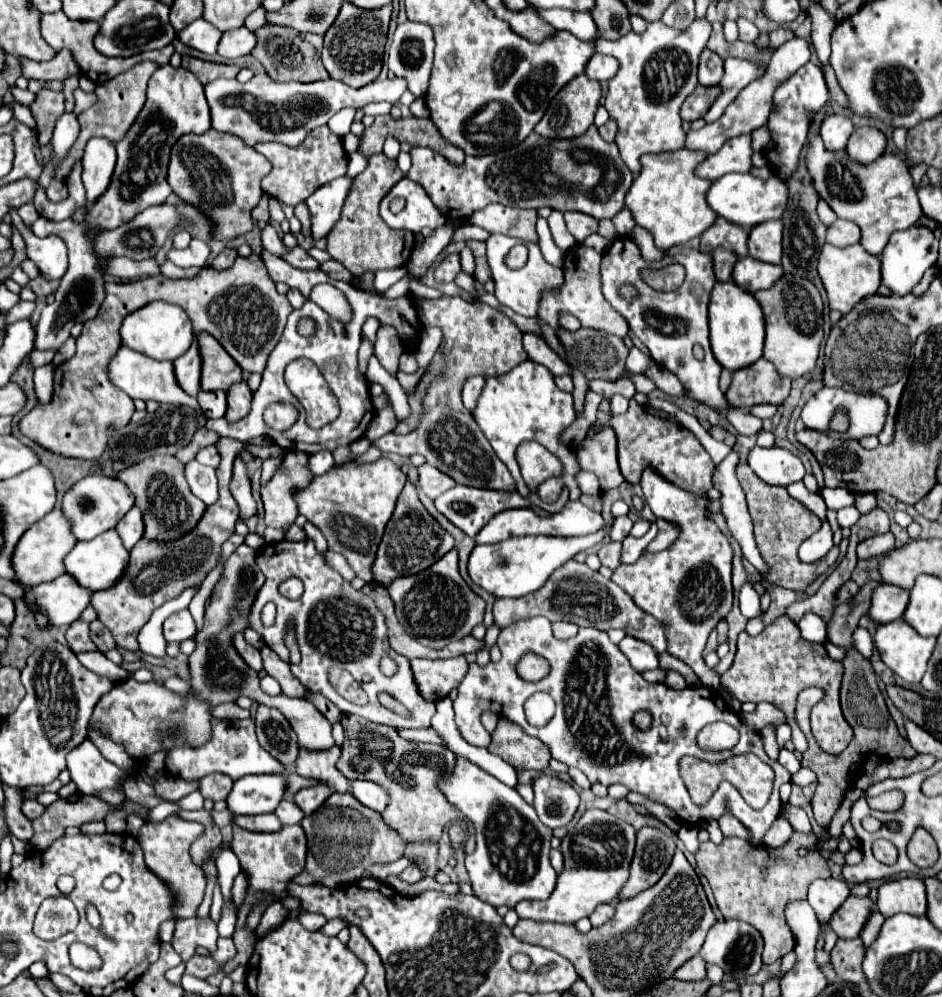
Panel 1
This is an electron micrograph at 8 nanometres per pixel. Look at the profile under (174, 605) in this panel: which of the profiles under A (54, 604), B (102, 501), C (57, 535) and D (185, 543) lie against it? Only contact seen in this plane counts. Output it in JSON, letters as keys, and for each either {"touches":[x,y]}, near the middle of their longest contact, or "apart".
{"A":"apart","B":"apart","C":"apart","D":{"touches":[159,607]}}

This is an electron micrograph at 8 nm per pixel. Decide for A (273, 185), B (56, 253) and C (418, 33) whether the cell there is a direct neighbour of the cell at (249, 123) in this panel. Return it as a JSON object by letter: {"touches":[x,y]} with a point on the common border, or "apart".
{"A":{"touches":[286,143]},"B":"apart","C":{"touches":[402,78]}}

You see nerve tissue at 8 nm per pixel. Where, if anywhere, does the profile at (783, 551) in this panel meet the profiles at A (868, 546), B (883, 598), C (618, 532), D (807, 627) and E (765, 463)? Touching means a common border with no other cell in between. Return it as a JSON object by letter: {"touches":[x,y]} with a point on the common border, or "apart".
{"A":"apart","B":"apart","C":"apart","D":"apart","E":{"touches":[762,479]}}

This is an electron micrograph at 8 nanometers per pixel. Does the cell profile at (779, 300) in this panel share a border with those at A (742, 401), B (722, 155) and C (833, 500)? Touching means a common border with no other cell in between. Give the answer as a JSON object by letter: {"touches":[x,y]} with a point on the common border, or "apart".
{"A":{"touches":[775,368]},"B":"apart","C":"apart"}

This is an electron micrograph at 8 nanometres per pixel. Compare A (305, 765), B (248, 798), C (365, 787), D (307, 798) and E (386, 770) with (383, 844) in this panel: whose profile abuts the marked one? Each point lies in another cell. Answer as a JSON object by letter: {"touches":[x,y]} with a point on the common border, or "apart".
{"A":{"touches":[341,792]},"B":"apart","C":{"touches":[363,804]},"D":{"touches":[318,807]},"E":{"touches":[394,828]}}

